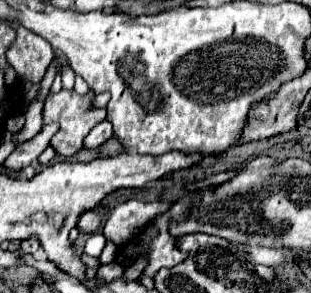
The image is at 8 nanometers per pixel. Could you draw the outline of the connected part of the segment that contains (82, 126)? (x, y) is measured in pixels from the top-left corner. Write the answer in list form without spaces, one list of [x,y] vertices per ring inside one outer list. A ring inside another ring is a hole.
[[[61,89],[57,95],[47,95],[43,121],[57,121],[61,127],[53,135],[51,145],[59,155],[73,155],[83,147],[89,131],[105,119],[105,109],[91,109],[91,95],[79,97],[75,91]]]

